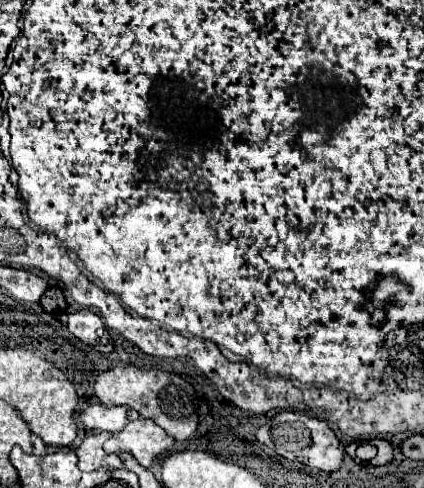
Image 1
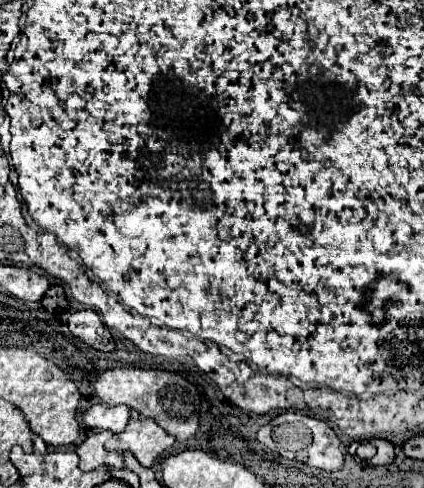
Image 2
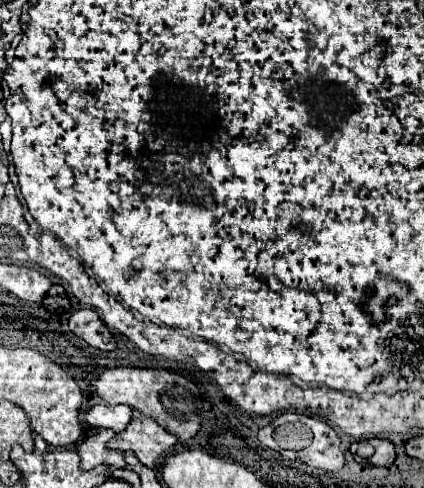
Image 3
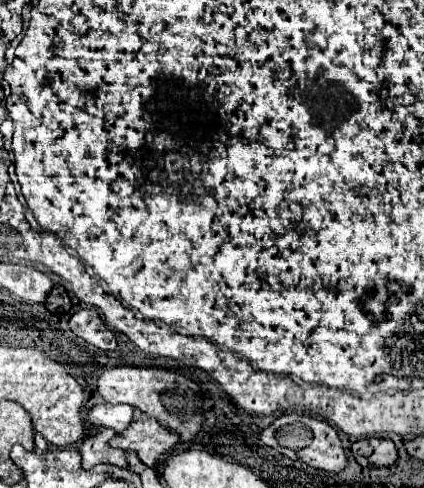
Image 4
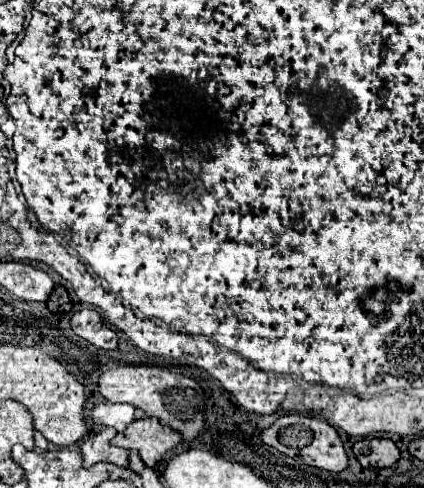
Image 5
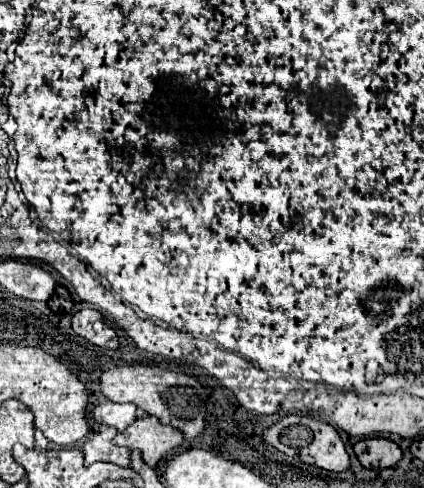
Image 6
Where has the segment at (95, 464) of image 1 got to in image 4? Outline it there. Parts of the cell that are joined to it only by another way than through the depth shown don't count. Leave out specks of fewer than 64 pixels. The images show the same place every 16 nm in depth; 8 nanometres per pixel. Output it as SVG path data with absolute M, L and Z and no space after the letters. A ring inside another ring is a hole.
M104 428L98 434L84 438L84 442L78 446L84 470L90 470L90 468L94 468L96 464L102 464L102 462L114 464L118 468L126 466L126 452L108 446L108 440L112 436L114 436L114 432L110 428Z

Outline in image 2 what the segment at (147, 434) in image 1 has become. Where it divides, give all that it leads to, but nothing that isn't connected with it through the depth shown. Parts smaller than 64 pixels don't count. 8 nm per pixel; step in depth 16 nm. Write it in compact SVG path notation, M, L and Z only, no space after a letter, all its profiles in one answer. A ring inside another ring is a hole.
M140 418L140 420L130 420L122 432L114 434L108 440L106 450L132 452L142 466L150 468L154 460L162 452L166 452L174 442L176 440L168 436L154 420Z

